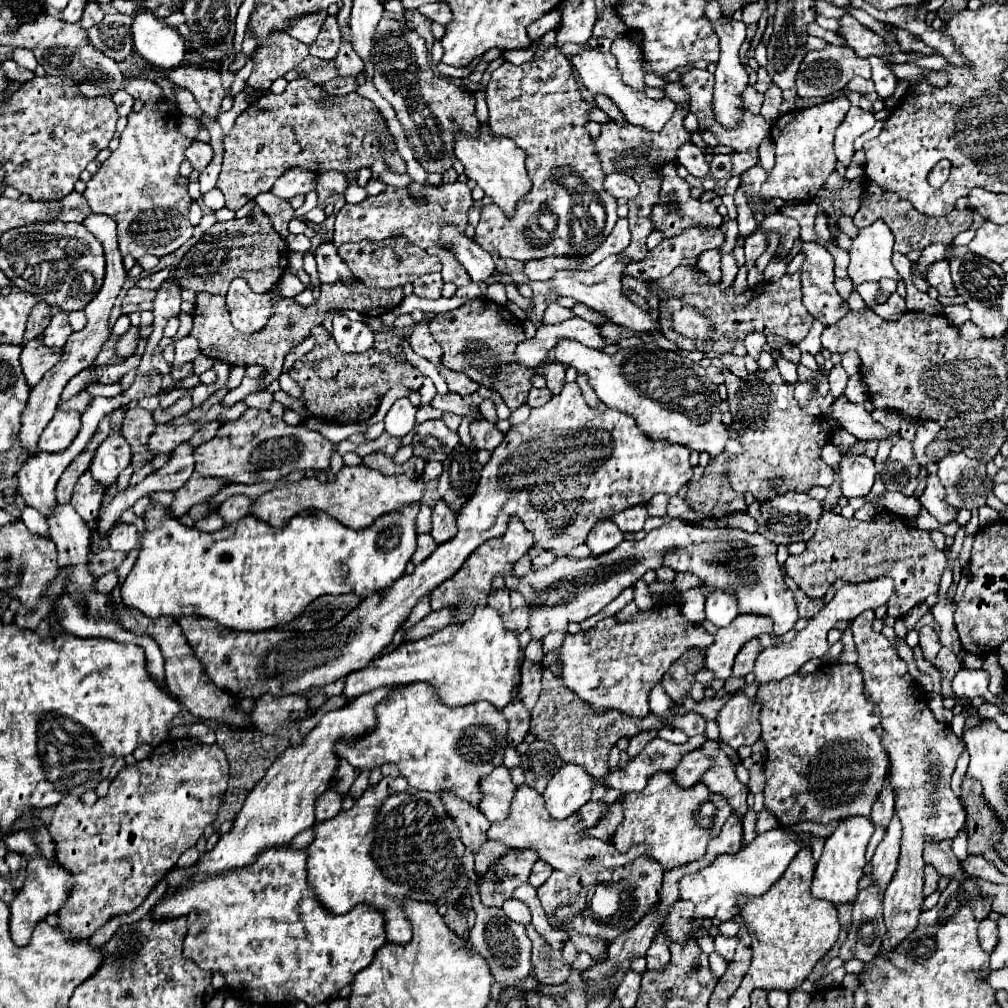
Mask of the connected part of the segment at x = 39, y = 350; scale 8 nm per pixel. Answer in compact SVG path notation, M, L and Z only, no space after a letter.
M29 341L23 345L23 351L21 351L21 367L23 367L23 375L27 379L27 385L29 387L35 387L43 373L49 371L57 361L59 361L61 353L51 353L41 341Z

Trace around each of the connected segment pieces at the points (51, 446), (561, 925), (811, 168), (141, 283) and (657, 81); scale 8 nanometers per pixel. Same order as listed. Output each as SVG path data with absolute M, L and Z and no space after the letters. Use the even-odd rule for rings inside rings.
M59 411L55 417L49 421L45 427L41 439L39 439L39 449L47 453L61 453L65 451L75 435L79 433L81 425L81 413L79 411Z
M635 859L633 863L621 867L619 875L621 879L617 877L611 877L613 875L613 869L597 869L595 873L585 873L585 875L551 875L539 889L539 901L545 909L545 915L547 915L547 921L553 929L561 929L565 931L567 935L571 935L573 931L575 933L581 933L585 937L595 937L595 939L601 939L605 943L611 943L615 941L619 935L623 935L627 929L635 927L647 913L655 911L657 905L659 905L659 897L661 897L661 879L663 879L663 867L653 861L653 859ZM595 883L621 883L621 895L619 895L619 907L613 915L609 917L595 917L595 913L591 911L591 885Z
M837 97L829 103L791 111L781 115L771 125L771 139L775 143L775 167L769 171L767 181L761 187L761 197L779 197L785 201L807 203L813 201L817 191L827 181L829 173L835 169L837 157L833 153L833 135L841 125L847 109L851 107L847 97Z
M163 269L163 271L155 271L151 275L145 275L137 281L137 287L141 289L157 289L161 285L161 281L169 275L169 269Z
M646 60L642 61L642 72L646 85L649 87L663 88L668 83L662 77L657 76L656 74L649 71L649 64Z

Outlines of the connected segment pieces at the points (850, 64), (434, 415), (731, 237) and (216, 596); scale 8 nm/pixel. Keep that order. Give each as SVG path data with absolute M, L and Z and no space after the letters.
M825 45L821 51L809 51L799 67L797 73L797 95L799 97L827 97L837 91L841 91L855 75L861 75L865 79L871 77L871 67L865 59L857 57L849 47L835 47Z
M429 405L426 407L419 407L416 413L416 424L420 424L426 420L431 419L441 419L442 411L435 409L433 406Z
M727 221L727 223L721 225L721 231L725 235L725 245L719 247L719 253L725 255L725 253L731 253L735 249L735 245L737 245L737 235L739 235L737 223L735 221Z
M419 503L413 505L405 505L399 511L393 513L385 513L381 517L377 517L377 521L373 521L369 527L365 529L351 529L341 525L339 521L335 521L331 515L323 513L323 511L311 511L311 513L299 513L293 519L289 519L289 523L285 523L281 529L273 529L271 525L247 515L243 519L239 519L235 525L225 525L223 529L215 531L215 533L201 533L199 529L189 529L185 525L181 525L175 517L163 517L163 507L153 507L149 505L147 513L145 513L145 535L143 535L143 545L139 551L139 557L131 569L131 573L127 575L125 583L121 585L121 597L123 603L127 607L135 607L141 609L141 613L145 613L147 617L161 617L161 615L171 615L171 617L183 617L183 615L199 615L199 617L207 617L215 623L219 623L221 627L233 629L233 631L265 631L265 629L273 629L275 625L285 625L291 619L299 617L299 613L303 613L303 609L313 601L313 597L319 595L339 595L339 593L357 593L361 599L367 593L373 591L381 591L387 589L397 577L401 577L405 573L405 565L411 559L413 551L415 551L415 541L417 541L417 513L419 513Z

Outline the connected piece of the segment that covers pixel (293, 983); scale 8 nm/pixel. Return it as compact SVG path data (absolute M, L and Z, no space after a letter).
M267 849L249 867L207 877L201 883L183 889L175 897L161 899L153 909L153 917L173 919L195 909L199 913L199 919L189 927L189 933L185 937L183 955L187 959L195 961L201 969L213 973L221 971L227 985L237 995L257 1005L291 1005L303 1001L313 1007L339 993L339 989L351 983L357 971L365 969L371 963L375 951L385 943L385 929L383 915L371 907L357 905L347 915L333 915L323 909L315 901L311 889L307 889L305 857L305 849Z

